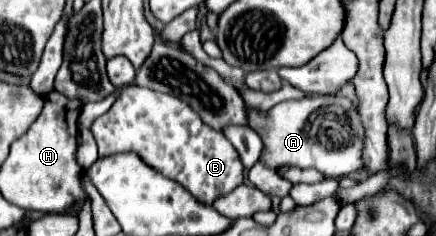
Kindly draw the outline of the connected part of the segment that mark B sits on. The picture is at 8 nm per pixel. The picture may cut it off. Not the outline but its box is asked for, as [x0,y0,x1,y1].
[90,86,244,206]

